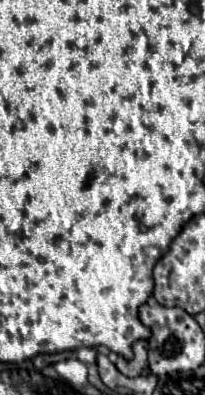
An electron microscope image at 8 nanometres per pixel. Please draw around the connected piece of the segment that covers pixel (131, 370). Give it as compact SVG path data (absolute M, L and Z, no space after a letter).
M138 340L138 342L134 342L132 350L134 350L134 358L132 360L126 360L118 356L115 365L125 376L136 378L148 366L148 342L146 340Z

